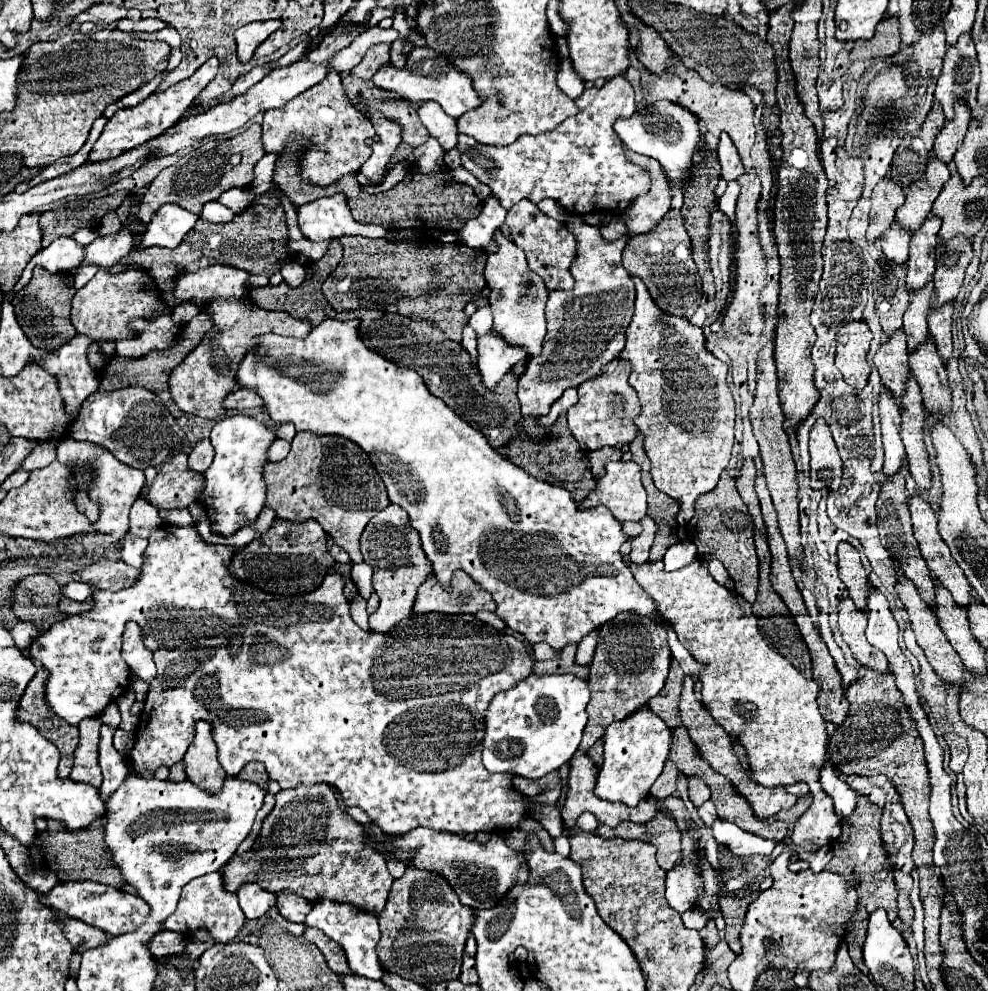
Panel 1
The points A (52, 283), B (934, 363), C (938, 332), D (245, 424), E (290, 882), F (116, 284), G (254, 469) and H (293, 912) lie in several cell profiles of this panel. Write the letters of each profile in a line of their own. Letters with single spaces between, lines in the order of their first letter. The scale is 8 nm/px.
A
B
C
D G
E
F
H

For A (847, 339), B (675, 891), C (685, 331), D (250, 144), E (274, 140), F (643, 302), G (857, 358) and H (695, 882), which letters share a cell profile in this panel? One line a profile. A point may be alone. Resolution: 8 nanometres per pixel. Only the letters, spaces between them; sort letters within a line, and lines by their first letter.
A G
B H
C F
D
E

